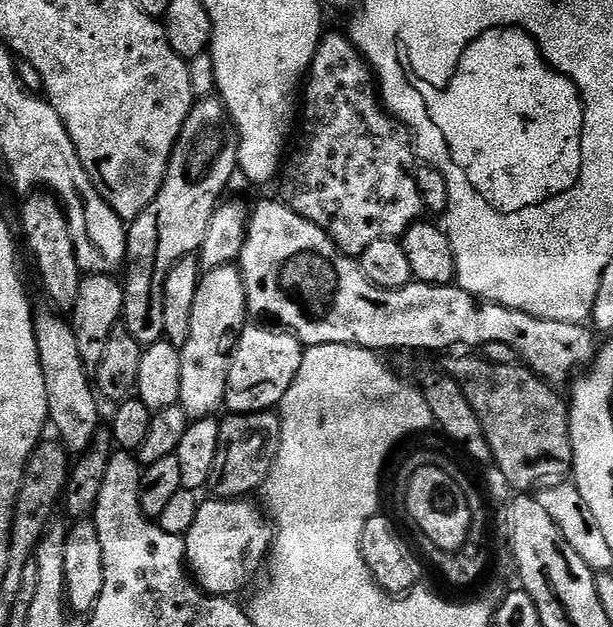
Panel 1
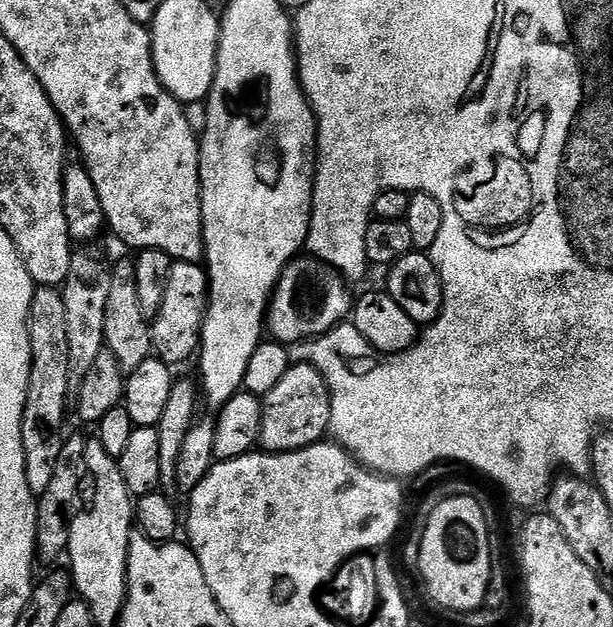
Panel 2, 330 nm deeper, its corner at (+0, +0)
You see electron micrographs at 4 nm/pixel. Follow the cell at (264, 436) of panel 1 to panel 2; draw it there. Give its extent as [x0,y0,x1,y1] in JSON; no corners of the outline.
[259,364,331,452]

